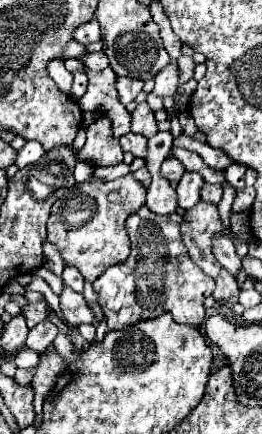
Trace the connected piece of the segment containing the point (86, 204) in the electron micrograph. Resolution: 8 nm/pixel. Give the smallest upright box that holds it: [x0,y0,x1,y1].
[48,173,146,283]

